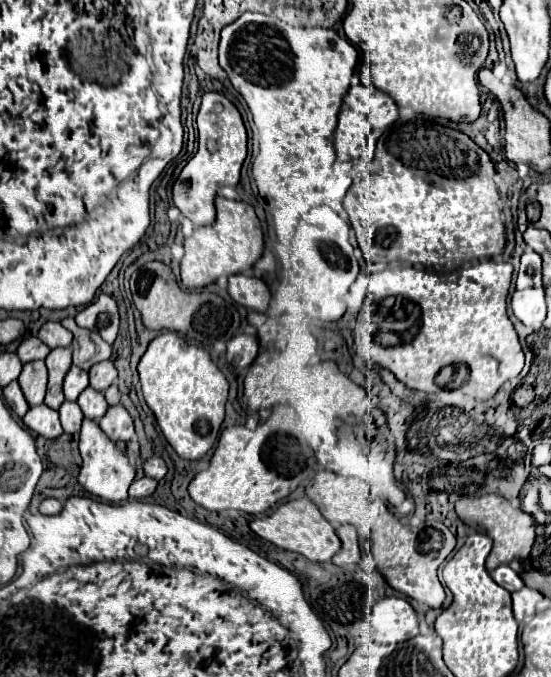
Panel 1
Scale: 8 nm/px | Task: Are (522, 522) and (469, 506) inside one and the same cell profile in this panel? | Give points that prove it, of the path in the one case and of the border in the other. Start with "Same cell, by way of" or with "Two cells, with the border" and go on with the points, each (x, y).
Same cell, by way of (496, 510)

